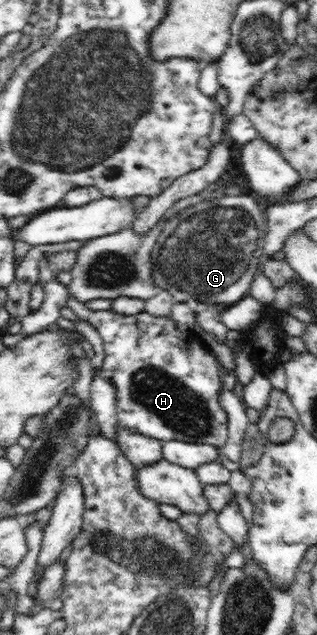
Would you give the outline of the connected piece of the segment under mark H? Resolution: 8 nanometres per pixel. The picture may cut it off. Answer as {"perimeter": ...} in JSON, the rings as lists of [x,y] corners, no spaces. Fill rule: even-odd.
{"perimeter":[[[73,296],[68,297],[66,304],[104,340],[104,365],[99,371],[116,388],[117,418],[121,427],[130,433],[159,439],[160,442],[177,439],[186,443],[208,443],[223,447],[228,441],[228,414],[220,404],[218,393],[222,389],[222,367],[214,354],[208,355],[208,349],[204,351],[198,345],[188,347],[172,317],[152,316],[146,311],[124,315],[111,309],[90,310]]]}

